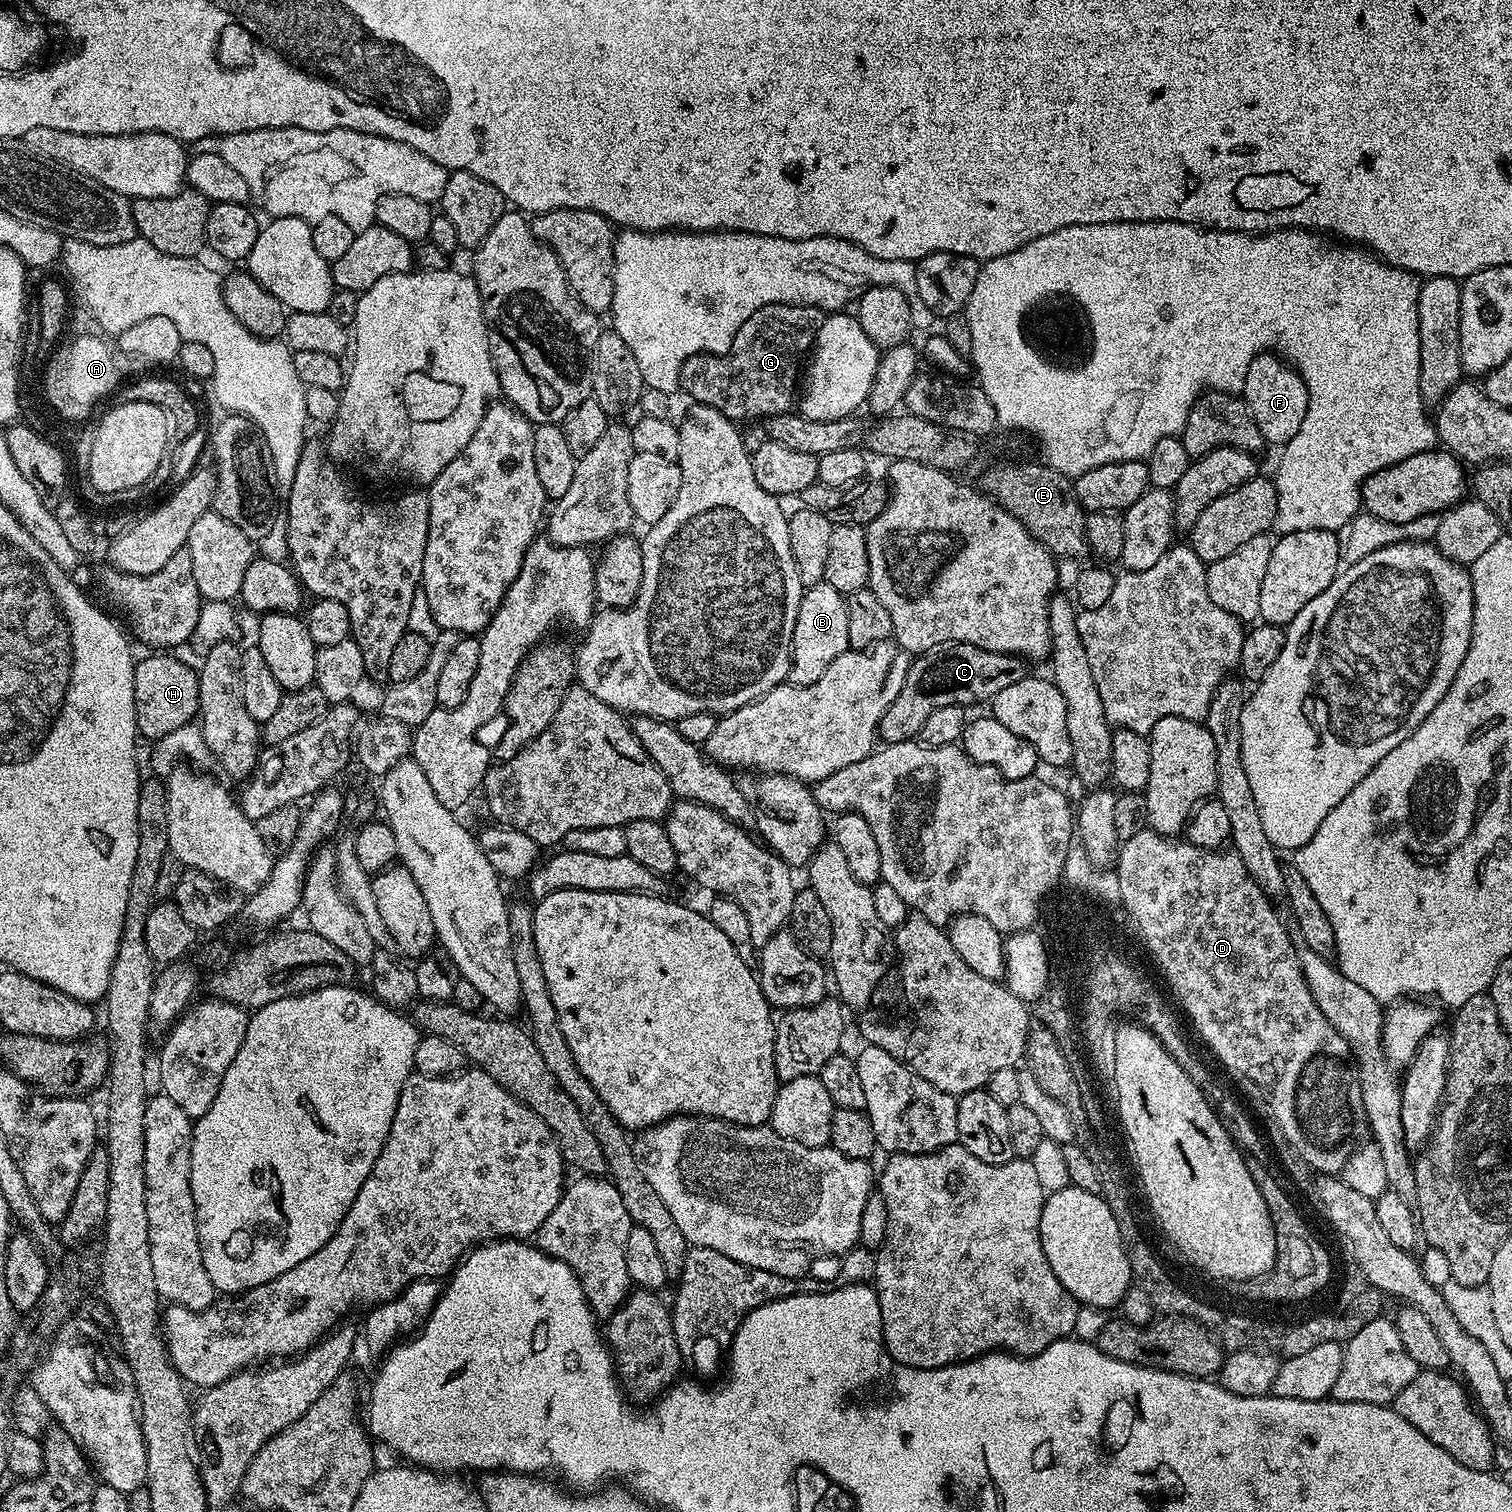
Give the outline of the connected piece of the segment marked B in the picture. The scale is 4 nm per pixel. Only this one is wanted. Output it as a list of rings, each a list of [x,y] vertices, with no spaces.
[[[823,582],[805,587],[804,597],[798,606],[798,618],[794,622],[792,639],[792,665],[788,671],[787,683],[810,686],[826,674],[826,666],[834,662],[843,652],[849,651],[848,606],[845,597],[834,586]]]

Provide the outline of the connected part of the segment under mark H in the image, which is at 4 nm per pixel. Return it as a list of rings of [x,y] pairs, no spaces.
[[[152,654],[145,660],[137,659],[134,670],[134,710],[136,731],[149,742],[161,740],[166,734],[174,734],[178,726],[186,726],[197,719],[200,710],[197,669],[183,664],[176,654]]]

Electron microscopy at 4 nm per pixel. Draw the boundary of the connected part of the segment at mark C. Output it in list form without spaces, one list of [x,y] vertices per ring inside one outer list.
[[[949,642],[938,648],[929,648],[913,659],[898,698],[889,706],[886,714],[882,714],[879,739],[897,744],[919,737],[922,722],[926,722],[926,718],[930,718],[938,706],[969,706],[980,704],[983,700],[984,703],[990,702],[998,690],[1006,690],[1006,686],[1022,682],[1029,672],[1029,665],[1021,657],[974,648],[971,644]]]

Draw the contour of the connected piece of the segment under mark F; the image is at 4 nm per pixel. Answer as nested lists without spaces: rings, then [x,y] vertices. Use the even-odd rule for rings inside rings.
[[[1271,351],[1262,352],[1250,362],[1246,370],[1246,378],[1242,389],[1242,398],[1248,404],[1254,422],[1258,422],[1258,430],[1262,430],[1262,438],[1269,444],[1283,446],[1298,434],[1308,409],[1308,391],[1306,382],[1291,364]]]

